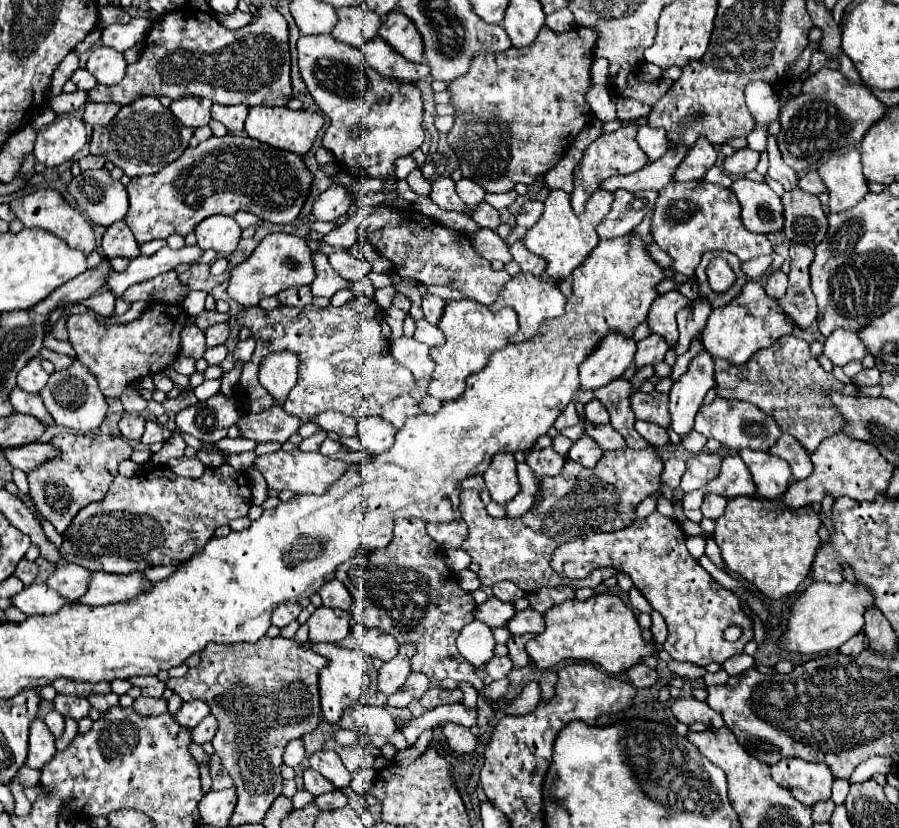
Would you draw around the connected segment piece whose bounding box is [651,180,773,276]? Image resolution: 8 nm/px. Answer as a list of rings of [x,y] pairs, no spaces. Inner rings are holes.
[[[705,180],[695,182],[671,182],[659,192],[653,216],[653,240],[673,260],[673,268],[685,276],[691,276],[701,260],[703,252],[725,250],[735,254],[741,262],[751,258],[773,254],[773,246],[765,234],[749,232],[741,222],[741,206],[731,188],[721,184],[709,184]]]

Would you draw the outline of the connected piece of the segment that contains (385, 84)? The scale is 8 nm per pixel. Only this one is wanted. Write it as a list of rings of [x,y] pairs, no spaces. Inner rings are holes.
[[[331,34],[323,36],[301,36],[297,42],[299,50],[299,70],[301,78],[307,84],[313,100],[317,106],[331,118],[331,126],[327,128],[323,136],[323,146],[333,152],[337,166],[357,178],[371,176],[371,178],[389,178],[393,174],[393,162],[395,158],[407,156],[413,150],[417,150],[423,144],[423,102],[421,92],[415,84],[407,82],[395,82],[381,74],[377,74],[361,54],[359,48],[337,42]],[[363,126],[369,134],[363,134],[361,138],[353,138],[353,128]]]

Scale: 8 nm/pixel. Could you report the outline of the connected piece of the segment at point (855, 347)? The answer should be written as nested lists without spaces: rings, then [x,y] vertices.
[[[837,328],[827,340],[825,340],[825,356],[829,356],[829,360],[835,366],[845,366],[851,360],[863,360],[869,350],[867,346],[861,342],[861,338],[857,336],[857,332],[851,330],[843,330]]]

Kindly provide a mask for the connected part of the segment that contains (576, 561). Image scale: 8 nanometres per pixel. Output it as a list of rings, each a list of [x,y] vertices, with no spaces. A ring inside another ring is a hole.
[[[653,512],[637,524],[619,532],[597,532],[559,546],[553,554],[553,568],[567,578],[585,578],[591,570],[611,566],[631,576],[635,588],[649,600],[667,624],[669,636],[663,648],[673,660],[707,666],[711,662],[725,662],[731,656],[743,654],[743,648],[753,640],[753,618],[749,618],[737,594],[719,586],[707,570],[685,548],[685,534],[681,526]],[[727,626],[741,626],[743,636],[737,642],[727,642],[723,630]]]

